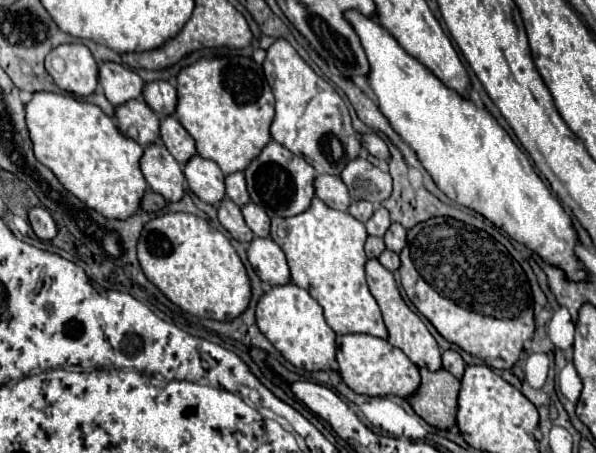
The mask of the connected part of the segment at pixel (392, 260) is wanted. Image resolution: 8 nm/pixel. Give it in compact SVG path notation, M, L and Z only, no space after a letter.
M383 251L379 257L379 263L383 265L383 267L387 267L389 271L397 271L399 269L399 255L397 253L393 253L393 251Z

